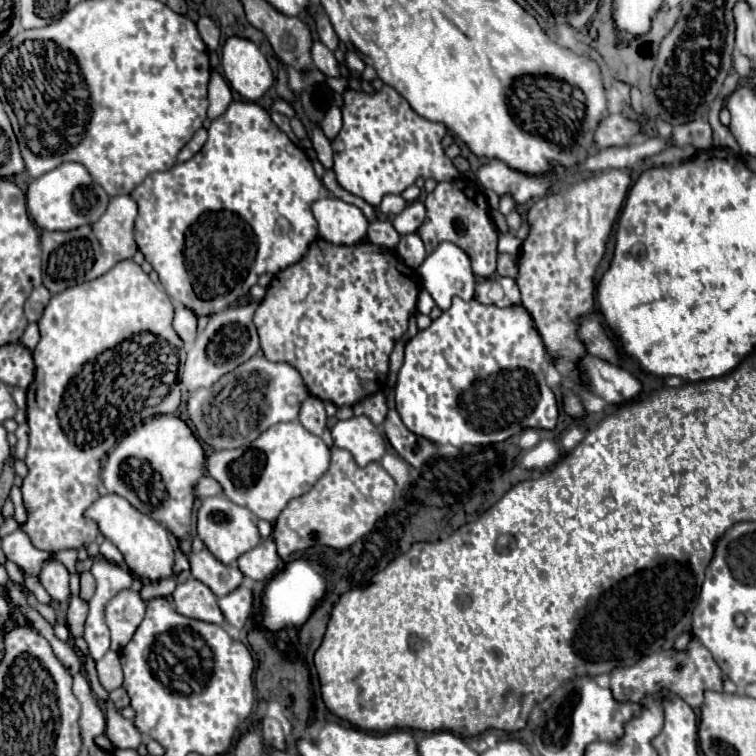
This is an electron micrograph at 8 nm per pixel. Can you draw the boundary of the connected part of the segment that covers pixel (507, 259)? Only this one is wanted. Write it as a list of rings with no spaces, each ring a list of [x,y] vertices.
[[[500,253],[498,255],[498,275],[500,277],[518,277],[518,255]]]

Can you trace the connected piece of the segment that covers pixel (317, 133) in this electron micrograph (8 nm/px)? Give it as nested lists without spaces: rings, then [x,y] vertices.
[[[315,126],[311,132],[313,149],[316,151],[317,159],[328,170],[333,167],[333,151],[330,141],[326,138],[319,126]]]

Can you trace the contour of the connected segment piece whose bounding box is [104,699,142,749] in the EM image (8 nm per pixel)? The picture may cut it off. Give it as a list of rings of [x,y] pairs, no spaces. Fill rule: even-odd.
[[[104,701],[106,705],[106,735],[118,749],[138,749],[142,743],[142,733],[138,733],[136,725],[130,719],[124,719],[120,711],[112,705],[112,701]]]

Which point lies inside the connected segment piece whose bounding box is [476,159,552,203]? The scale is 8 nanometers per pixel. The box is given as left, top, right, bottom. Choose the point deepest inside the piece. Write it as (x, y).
(497, 176)

